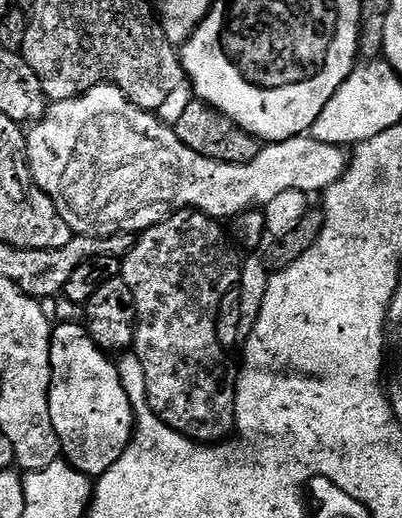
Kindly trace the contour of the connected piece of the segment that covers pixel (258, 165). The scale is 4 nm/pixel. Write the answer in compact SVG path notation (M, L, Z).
M110 84L95 86L93 89L85 91L84 94L79 94L77 97L70 98L64 102L51 102L48 105L47 113L38 119L30 129L26 131L26 135L27 166L31 170L31 179L47 193L49 200L53 200L57 212L61 212L61 220L65 220L65 224L69 224L72 235L84 234L90 238L108 238L114 234L142 232L155 225L156 222L161 222L163 219L168 218L176 210L186 210L188 208L199 210L202 214L207 214L210 218L216 220L224 220L223 218L231 217L231 219L234 219L238 215L246 214L252 208L267 206L269 200L274 200L281 192L303 190L311 196L314 195L314 190L327 190L331 185L334 187L338 183L339 177L347 171L349 161L344 147L330 146L310 136L300 136L298 138L290 138L284 142L272 142L264 145L263 150L257 156L257 160L253 160L249 164L225 164L217 160L209 160L205 156L197 156L197 152L193 152L193 148L185 148L185 144L181 144L181 140L177 140L172 127L165 125L152 111L142 110L137 104L129 101L125 96L125 92L121 92L119 86Z

